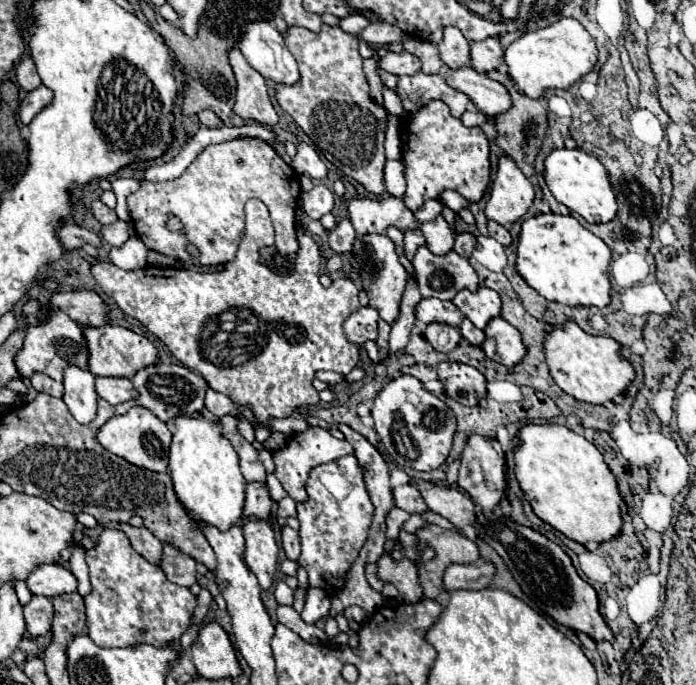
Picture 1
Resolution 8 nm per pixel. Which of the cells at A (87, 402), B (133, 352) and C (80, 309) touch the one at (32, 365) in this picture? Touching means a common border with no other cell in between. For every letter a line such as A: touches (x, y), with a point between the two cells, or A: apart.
A: touches (74, 366)
B: touches (87, 347)
C: touches (68, 316)

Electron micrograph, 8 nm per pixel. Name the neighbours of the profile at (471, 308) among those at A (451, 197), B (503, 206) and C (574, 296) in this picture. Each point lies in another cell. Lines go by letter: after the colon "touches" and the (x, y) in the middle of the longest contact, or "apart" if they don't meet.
A: apart
B: apart
C: apart

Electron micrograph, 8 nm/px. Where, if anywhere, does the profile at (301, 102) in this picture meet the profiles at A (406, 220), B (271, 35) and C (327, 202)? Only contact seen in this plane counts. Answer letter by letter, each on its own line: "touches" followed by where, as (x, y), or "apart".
A: touches (376, 196)
B: touches (297, 66)
C: apart

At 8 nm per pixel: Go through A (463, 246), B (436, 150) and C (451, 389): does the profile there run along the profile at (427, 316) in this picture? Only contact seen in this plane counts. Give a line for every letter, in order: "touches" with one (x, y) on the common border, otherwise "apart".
A: apart
B: apart
C: apart

